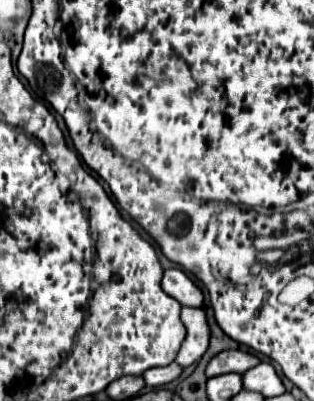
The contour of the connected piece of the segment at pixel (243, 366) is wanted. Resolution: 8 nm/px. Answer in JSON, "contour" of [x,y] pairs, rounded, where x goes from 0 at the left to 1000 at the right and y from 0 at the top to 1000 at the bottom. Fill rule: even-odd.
{"contour":[[[717,873],[666,903],[659,943],[729,933],[729,928],[774,933],[818,908],[825,908],[825,893],[812,883],[793,883],[793,878],[774,878],[774,873]]]}

